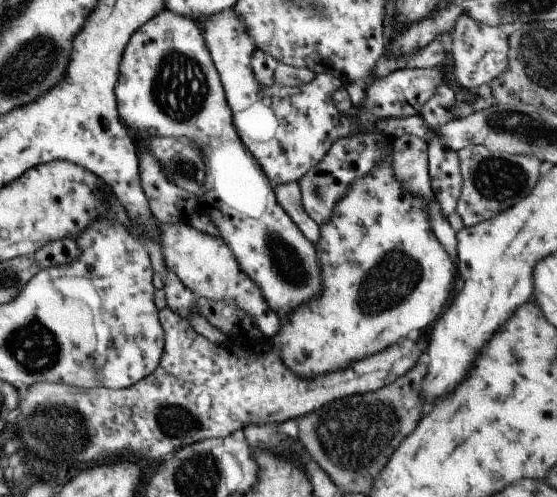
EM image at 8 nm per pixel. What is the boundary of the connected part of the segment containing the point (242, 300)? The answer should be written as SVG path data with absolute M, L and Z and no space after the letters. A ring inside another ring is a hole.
M158 223L160 242L167 269L171 269L179 280L198 298L208 298L215 302L233 302L255 320L266 339L273 338L282 327L279 317L264 303L262 290L248 279L239 268L233 253L219 236L208 235L194 229L190 224L161 226Z

